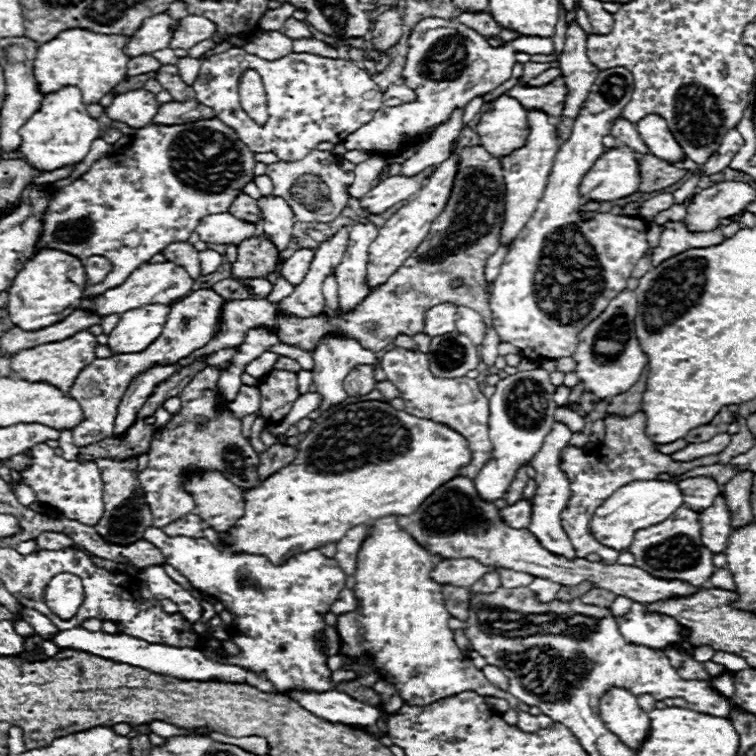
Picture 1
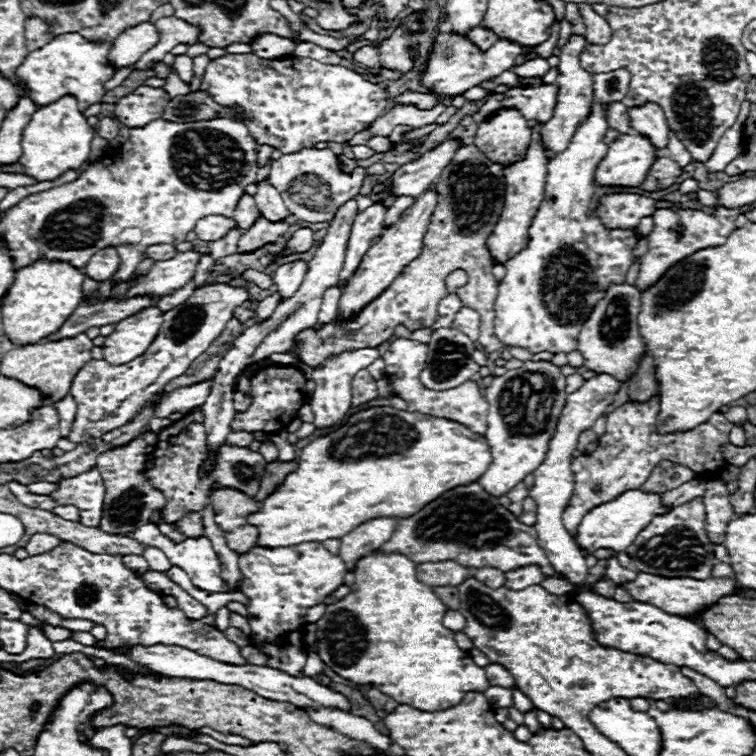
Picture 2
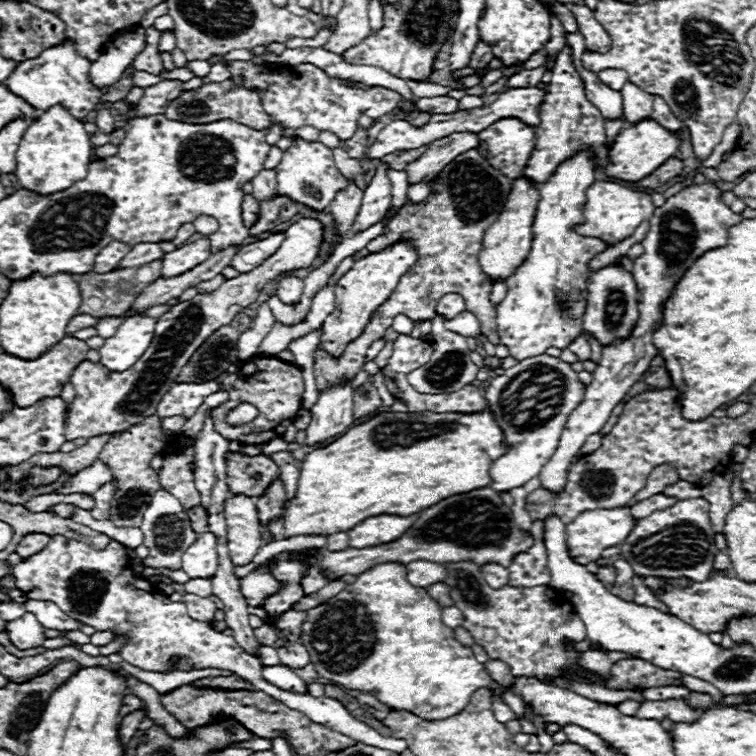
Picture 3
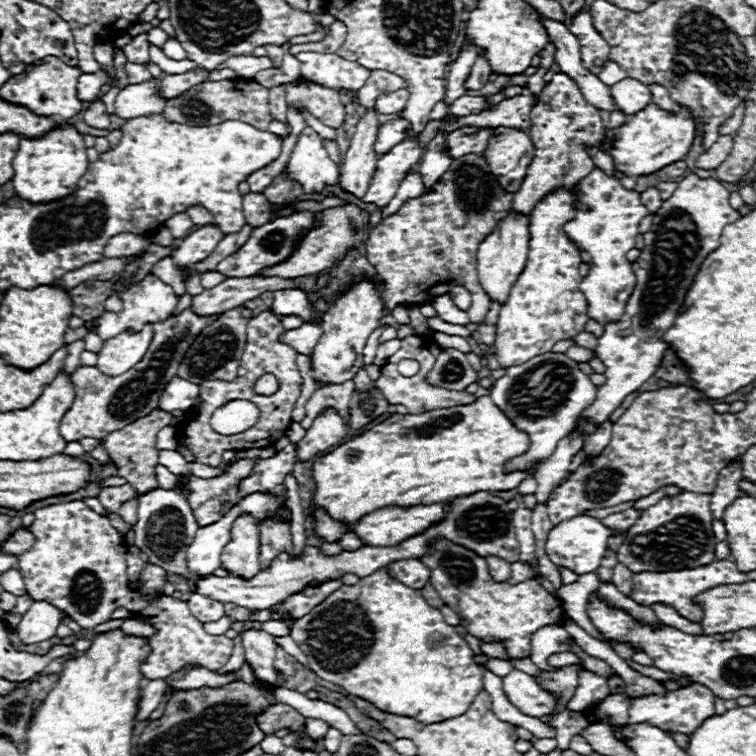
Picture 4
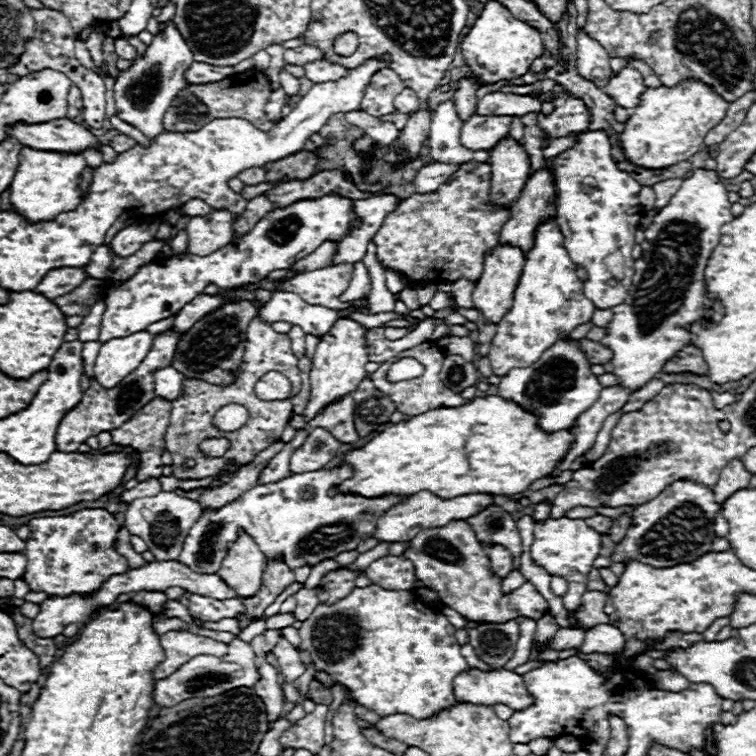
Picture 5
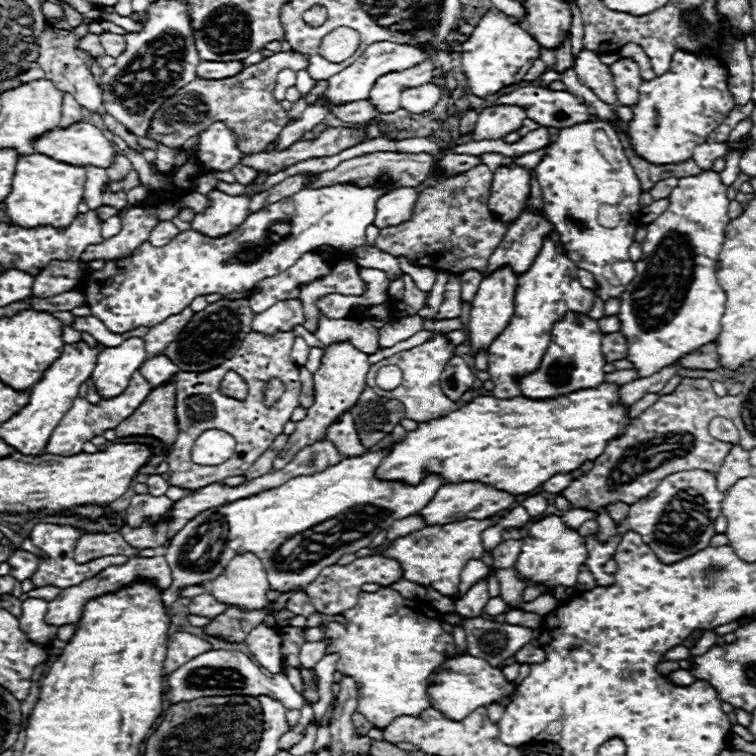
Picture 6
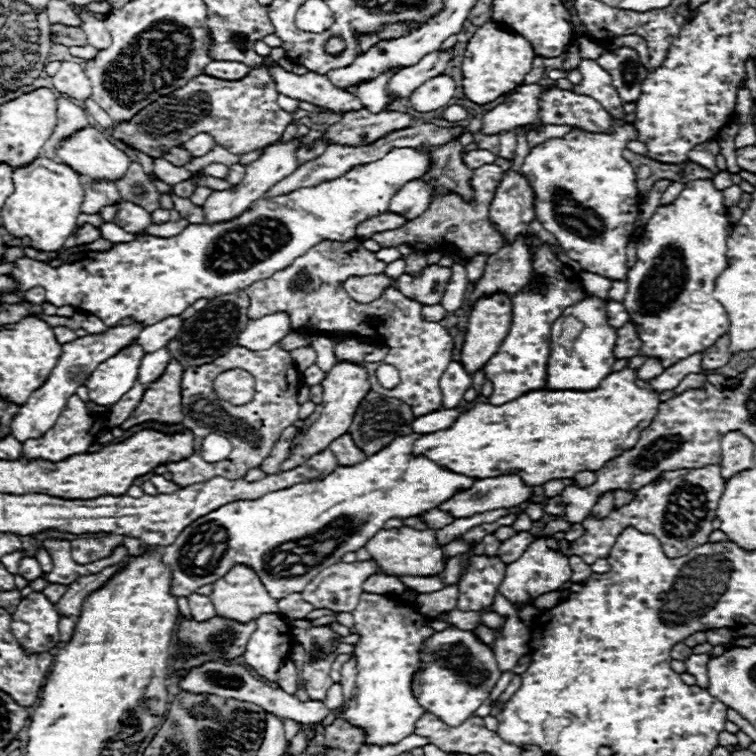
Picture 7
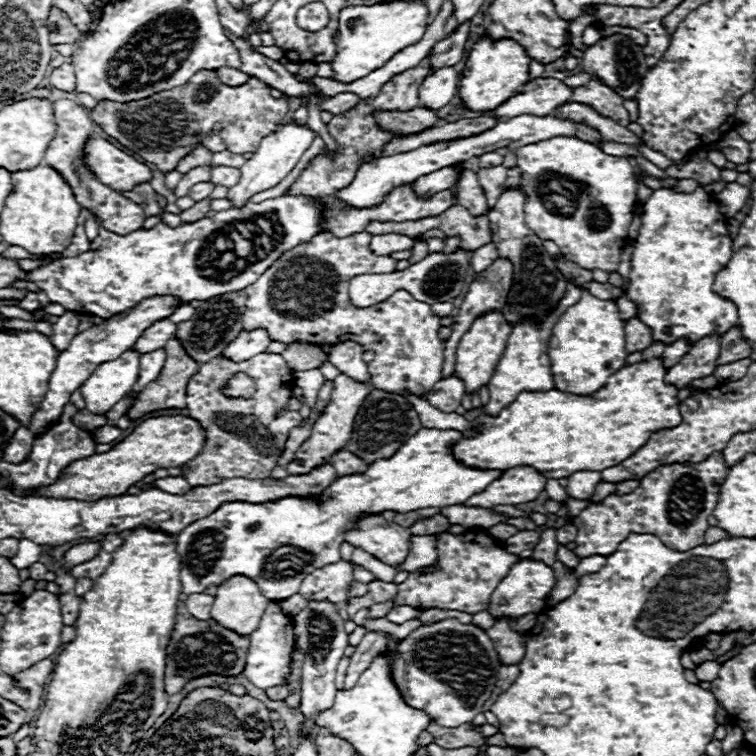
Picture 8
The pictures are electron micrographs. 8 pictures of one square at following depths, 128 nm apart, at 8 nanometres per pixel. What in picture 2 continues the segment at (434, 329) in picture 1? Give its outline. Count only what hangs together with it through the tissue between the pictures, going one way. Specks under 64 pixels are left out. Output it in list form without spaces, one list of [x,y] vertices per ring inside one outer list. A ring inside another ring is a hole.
[[[450,294],[446,298],[440,300],[438,304],[438,318],[436,318],[436,324],[432,328],[448,328],[452,326],[452,320],[456,316],[456,312],[462,308],[462,302],[456,294]]]

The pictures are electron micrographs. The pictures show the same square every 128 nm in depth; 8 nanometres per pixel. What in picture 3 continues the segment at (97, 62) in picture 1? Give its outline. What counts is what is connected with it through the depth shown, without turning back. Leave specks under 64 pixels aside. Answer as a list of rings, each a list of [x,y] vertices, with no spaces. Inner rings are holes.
[[[66,40],[56,48],[44,50],[38,58],[18,64],[12,76],[8,76],[8,80],[4,82],[4,86],[22,100],[28,100],[36,110],[48,110],[56,104],[62,104],[72,116],[84,118],[88,116],[88,112],[96,108],[102,96],[102,92],[88,82],[88,72],[90,72],[90,62],[78,56],[74,44]]]

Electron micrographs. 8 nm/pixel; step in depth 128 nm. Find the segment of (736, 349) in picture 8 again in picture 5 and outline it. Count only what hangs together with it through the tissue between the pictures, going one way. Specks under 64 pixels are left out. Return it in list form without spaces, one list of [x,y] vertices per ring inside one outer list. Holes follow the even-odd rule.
[[[688,346],[680,350],[668,364],[662,368],[668,374],[680,374],[680,372],[690,372],[690,374],[708,374],[708,364],[702,358],[702,352],[696,346]]]

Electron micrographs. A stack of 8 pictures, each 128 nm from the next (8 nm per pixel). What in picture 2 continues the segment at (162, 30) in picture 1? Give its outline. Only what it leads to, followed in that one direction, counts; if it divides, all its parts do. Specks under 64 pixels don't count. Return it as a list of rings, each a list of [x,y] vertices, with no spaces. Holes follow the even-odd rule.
[[[144,22],[134,28],[124,30],[114,42],[108,52],[108,60],[116,70],[136,64],[144,52],[148,52],[158,42],[158,30],[154,24]]]

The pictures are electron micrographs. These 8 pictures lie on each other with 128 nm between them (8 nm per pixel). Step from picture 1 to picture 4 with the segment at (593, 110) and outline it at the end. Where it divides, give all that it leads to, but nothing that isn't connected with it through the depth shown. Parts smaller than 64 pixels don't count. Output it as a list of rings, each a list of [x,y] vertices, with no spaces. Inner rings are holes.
[[[608,62],[608,64],[604,64],[604,68],[602,68],[602,72],[600,72],[598,78],[600,78],[604,84],[612,86],[612,84],[616,84],[618,80],[624,80],[624,78],[626,78],[626,70],[620,68],[616,62]],[[572,190],[550,192],[530,216],[530,250],[524,272],[510,290],[508,302],[502,306],[496,322],[496,358],[502,368],[518,366],[534,356],[550,352],[558,340],[574,338],[584,330],[588,318],[588,302],[578,290],[582,276],[578,274],[580,252],[568,240],[562,226],[574,216]]]

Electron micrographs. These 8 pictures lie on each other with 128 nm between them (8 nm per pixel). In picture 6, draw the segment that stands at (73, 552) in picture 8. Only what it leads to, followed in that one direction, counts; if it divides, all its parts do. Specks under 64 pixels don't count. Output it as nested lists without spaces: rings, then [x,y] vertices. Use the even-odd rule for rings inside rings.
[[[84,534],[78,538],[76,548],[74,548],[74,560],[76,562],[90,562],[100,556],[114,556],[114,554],[124,554],[124,556],[134,556],[136,550],[126,544],[126,540],[118,534]]]

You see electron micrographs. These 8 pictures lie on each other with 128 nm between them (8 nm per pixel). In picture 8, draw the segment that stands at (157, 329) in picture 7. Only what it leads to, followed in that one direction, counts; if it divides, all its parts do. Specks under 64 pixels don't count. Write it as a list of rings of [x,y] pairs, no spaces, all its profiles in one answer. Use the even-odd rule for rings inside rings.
[[[160,320],[160,324],[152,324],[152,328],[148,328],[148,332],[144,332],[144,336],[140,336],[140,340],[136,340],[134,350],[144,354],[144,352],[152,352],[158,348],[164,348],[166,340],[176,332],[176,324],[170,320]]]

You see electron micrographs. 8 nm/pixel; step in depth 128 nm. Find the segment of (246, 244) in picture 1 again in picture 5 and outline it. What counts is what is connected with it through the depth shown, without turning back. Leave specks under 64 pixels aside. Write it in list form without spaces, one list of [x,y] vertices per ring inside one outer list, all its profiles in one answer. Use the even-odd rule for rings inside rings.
[[[300,150],[292,156],[286,156],[282,160],[276,162],[268,162],[264,164],[266,170],[266,180],[274,182],[280,180],[284,174],[294,178],[308,178],[312,174],[312,168],[320,162],[320,150],[318,152],[308,152],[308,150]]]

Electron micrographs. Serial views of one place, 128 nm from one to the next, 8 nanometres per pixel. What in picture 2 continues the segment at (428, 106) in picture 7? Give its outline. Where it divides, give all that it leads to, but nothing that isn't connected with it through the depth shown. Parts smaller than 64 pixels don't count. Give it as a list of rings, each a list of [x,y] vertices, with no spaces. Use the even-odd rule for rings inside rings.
[[[226,54],[222,58],[216,58],[208,64],[200,90],[206,90],[218,104],[224,106],[242,106],[246,114],[252,118],[248,124],[248,130],[260,144],[270,144],[282,154],[298,152],[300,148],[308,148],[314,142],[340,142],[346,144],[356,132],[364,130],[372,120],[376,120],[388,106],[390,96],[380,84],[372,84],[364,80],[362,74],[352,72],[342,66],[330,66],[320,64],[310,58],[280,58],[280,60],[244,60],[246,56],[254,54]]]

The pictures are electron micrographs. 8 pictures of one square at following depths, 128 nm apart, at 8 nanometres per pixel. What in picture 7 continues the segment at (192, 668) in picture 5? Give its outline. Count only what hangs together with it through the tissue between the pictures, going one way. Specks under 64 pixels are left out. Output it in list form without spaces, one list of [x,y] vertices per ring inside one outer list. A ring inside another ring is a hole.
[[[212,660],[212,662],[206,662],[202,668],[190,672],[188,676],[182,678],[180,682],[180,688],[182,690],[188,690],[188,692],[200,692],[200,694],[216,694],[216,696],[222,696],[222,698],[234,698],[234,700],[244,700],[244,702],[252,702],[252,704],[258,704],[262,710],[266,712],[274,712],[278,716],[284,716],[284,718],[292,718],[296,722],[302,722],[302,724],[318,724],[322,722],[329,714],[329,710],[323,704],[323,702],[308,700],[302,702],[296,699],[294,696],[290,696],[286,692],[282,692],[280,688],[270,688],[264,680],[252,676],[244,666],[240,664],[228,664],[228,662],[222,662],[222,660]]]

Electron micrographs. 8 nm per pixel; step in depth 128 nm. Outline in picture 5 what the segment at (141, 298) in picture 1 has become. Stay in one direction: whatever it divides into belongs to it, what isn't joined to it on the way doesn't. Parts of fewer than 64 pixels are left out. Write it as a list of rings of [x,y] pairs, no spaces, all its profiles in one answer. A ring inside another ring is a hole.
[[[212,210],[208,216],[190,216],[186,220],[188,250],[204,256],[222,248],[234,238],[234,216],[228,210]]]

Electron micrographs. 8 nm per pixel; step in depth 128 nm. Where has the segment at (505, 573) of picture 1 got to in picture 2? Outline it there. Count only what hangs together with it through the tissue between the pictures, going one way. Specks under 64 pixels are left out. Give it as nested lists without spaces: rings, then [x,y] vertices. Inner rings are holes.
[[[522,566],[522,568],[506,572],[506,588],[522,590],[522,588],[540,584],[544,578],[546,576],[542,574],[542,570],[538,566]]]

